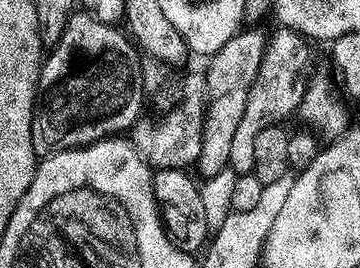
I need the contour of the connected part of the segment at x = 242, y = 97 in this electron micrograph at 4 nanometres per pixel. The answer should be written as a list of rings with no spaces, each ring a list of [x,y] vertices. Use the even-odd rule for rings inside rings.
[[[261,27],[242,28],[224,47],[208,58],[209,69],[204,70],[207,104],[203,143],[199,147],[195,166],[196,172],[201,172],[202,178],[219,175],[219,171],[229,168],[231,139],[239,128],[239,119],[243,119],[243,107],[247,107],[247,91],[251,91],[251,83],[255,83],[259,63],[263,63],[265,54],[267,33],[257,28]]]

